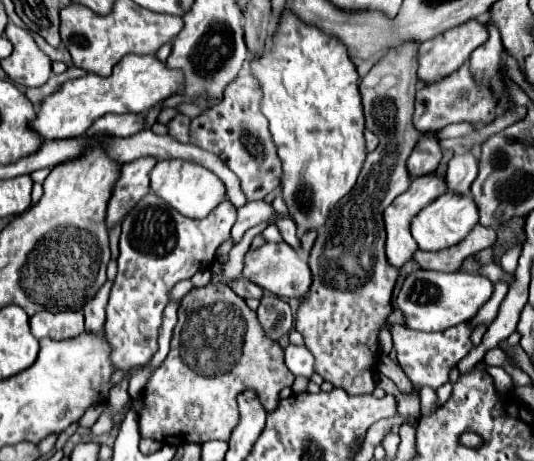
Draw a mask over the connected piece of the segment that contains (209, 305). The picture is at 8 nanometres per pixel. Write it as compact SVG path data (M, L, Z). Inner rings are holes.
M205 285L195 287L181 299L179 321L173 331L171 351L161 367L149 379L143 397L145 409L139 411L141 417L141 437L151 437L161 445L181 445L185 441L229 441L231 431L237 425L239 409L237 395L245 389L255 389L259 401L267 411L273 411L279 403L279 393L285 387L293 385L295 375L287 369L283 361L283 349L277 341L269 339L257 321L255 311L247 307L247 303L235 295L227 285Z

